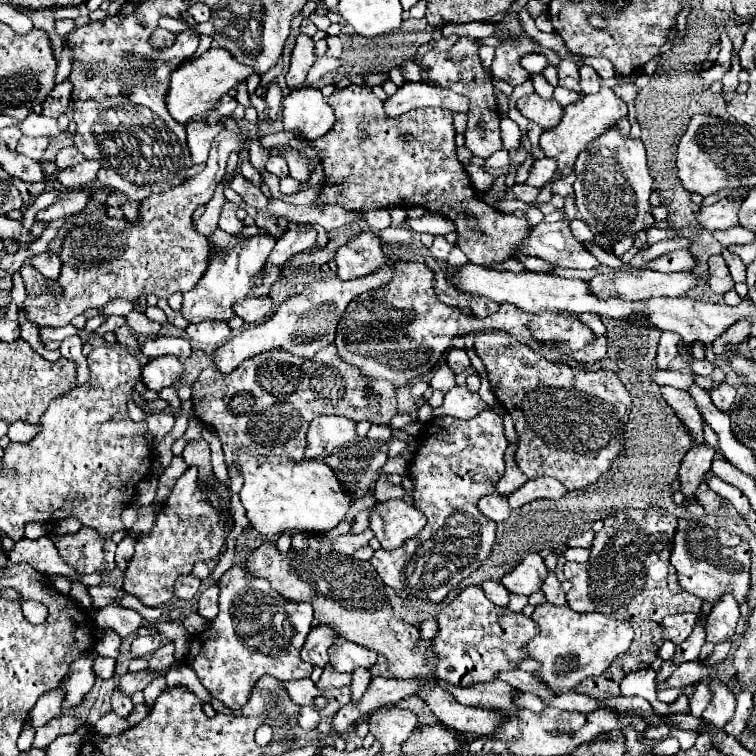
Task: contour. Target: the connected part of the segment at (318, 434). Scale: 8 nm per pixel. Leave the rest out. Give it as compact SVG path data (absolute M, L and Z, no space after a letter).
M316 416L308 428L306 458L322 458L334 454L356 440L356 422L344 416Z

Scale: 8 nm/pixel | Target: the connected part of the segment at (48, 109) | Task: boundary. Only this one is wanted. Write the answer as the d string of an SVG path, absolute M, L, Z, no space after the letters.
M66 78L64 82L56 84L54 90L46 96L44 104L42 104L42 114L58 118L62 112L66 112L69 108L70 100L72 98L72 82Z

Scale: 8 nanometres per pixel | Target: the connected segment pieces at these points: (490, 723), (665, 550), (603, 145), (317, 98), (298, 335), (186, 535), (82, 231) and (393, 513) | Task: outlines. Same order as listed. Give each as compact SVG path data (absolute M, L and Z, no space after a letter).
M264 538L260 546L244 550L244 568L252 572L256 578L264 578L270 586L280 592L288 600L310 602L314 608L314 616L320 624L332 626L340 636L350 642L356 642L368 650L376 650L376 654L386 658L388 672L394 680L418 680L424 684L418 690L418 698L422 698L430 710L440 718L442 724L458 730L472 732L478 736L488 736L500 722L504 722L504 714L494 710L484 710L478 706L462 706L454 700L450 692L442 686L436 686L440 678L436 678L436 654L432 654L432 640L420 638L420 628L404 622L394 608L400 608L402 600L394 590L388 590L374 566L366 560L356 560L352 556L330 552L322 556L318 550L294 550L280 552L270 538Z
M660 508L652 510L624 510L604 518L604 528L596 534L590 558L584 564L566 562L564 576L572 582L566 594L568 606L576 612L602 612L608 618L628 620L636 638L632 646L612 660L612 666L600 676L586 678L576 686L576 692L604 700L620 694L620 680L634 670L648 668L662 646L662 620L676 612L700 612L702 600L688 594L676 578L676 570L668 562L672 554L672 538L676 534L678 518Z
M610 128L580 152L574 172L574 192L580 218L594 232L612 240L622 240L656 226L652 204L648 200L652 192L652 178L646 166L644 144L640 140L622 138L614 128Z
M318 88L290 90L282 100L284 130L298 130L308 140L324 136L334 126L334 112Z
M388 258L388 266L384 270L378 270L366 278L356 278L356 280L340 280L338 276L332 278L324 278L324 280L316 280L312 286L308 286L304 292L290 296L286 302L282 302L278 306L278 310L260 326L254 326L250 330L240 332L238 336L234 336L232 340L228 340L226 344L222 344L216 354L214 354L214 364L220 372L232 372L236 366L240 366L246 358L252 358L264 350L272 350L272 348L286 348L286 350L294 350L298 352L300 346L304 342L312 342L318 340L322 346L330 344L334 340L336 334L336 326L348 306L348 302L356 296L360 296L362 292L368 290L376 290L382 288L390 282L392 272L394 272L394 262L396 258Z
M190 466L174 484L172 494L166 498L152 532L136 540L136 552L124 574L124 592L136 596L144 606L162 606L174 596L174 582L182 574L190 574L194 562L210 560L220 554L228 526L222 524L224 512L214 510L206 496L196 490L198 470Z
M238 128L238 134L222 130L212 140L210 158L200 174L166 192L152 194L142 202L140 224L104 218L96 226L74 228L60 254L62 272L58 282L64 288L64 296L38 294L36 298L26 298L26 318L40 328L66 326L84 310L102 310L114 298L126 298L132 302L140 294L168 298L172 292L192 290L192 286L204 276L204 270L208 268L208 254L212 254L208 238L194 230L192 212L196 206L206 204L214 196L216 186L224 178L228 156L242 150L246 134L248 132L244 128Z
M402 500L376 502L370 514L370 530L380 540L384 550L396 550L404 540L416 536L426 524L424 514Z

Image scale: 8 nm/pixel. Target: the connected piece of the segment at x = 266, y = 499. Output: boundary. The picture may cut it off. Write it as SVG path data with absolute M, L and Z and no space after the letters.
M240 456L236 458L244 476L240 490L240 502L246 508L250 524L264 536L274 536L284 530L304 532L330 532L346 520L346 512L352 506L352 494L340 486L336 472L324 460L292 462L284 456Z

